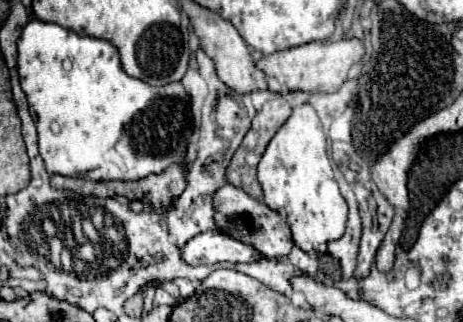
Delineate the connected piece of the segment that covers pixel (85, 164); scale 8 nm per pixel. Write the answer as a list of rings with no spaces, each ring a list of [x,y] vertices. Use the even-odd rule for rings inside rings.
[[[32,19],[24,27],[24,31],[18,39],[18,71],[20,71],[20,85],[22,85],[26,99],[28,99],[28,105],[30,105],[30,115],[32,115],[36,129],[38,129],[40,157],[44,159],[46,171],[50,175],[82,177],[82,179],[94,179],[94,181],[110,181],[110,179],[114,179],[114,181],[138,181],[138,179],[144,179],[148,175],[158,175],[166,167],[170,167],[172,163],[180,163],[184,159],[188,143],[190,143],[190,131],[194,131],[194,117],[192,117],[192,111],[190,111],[190,97],[186,95],[186,89],[182,87],[180,81],[154,87],[150,83],[136,79],[136,77],[130,77],[122,69],[118,49],[110,41],[86,37],[86,35],[76,35],[76,33],[56,25],[56,23],[44,23],[44,21]]]

